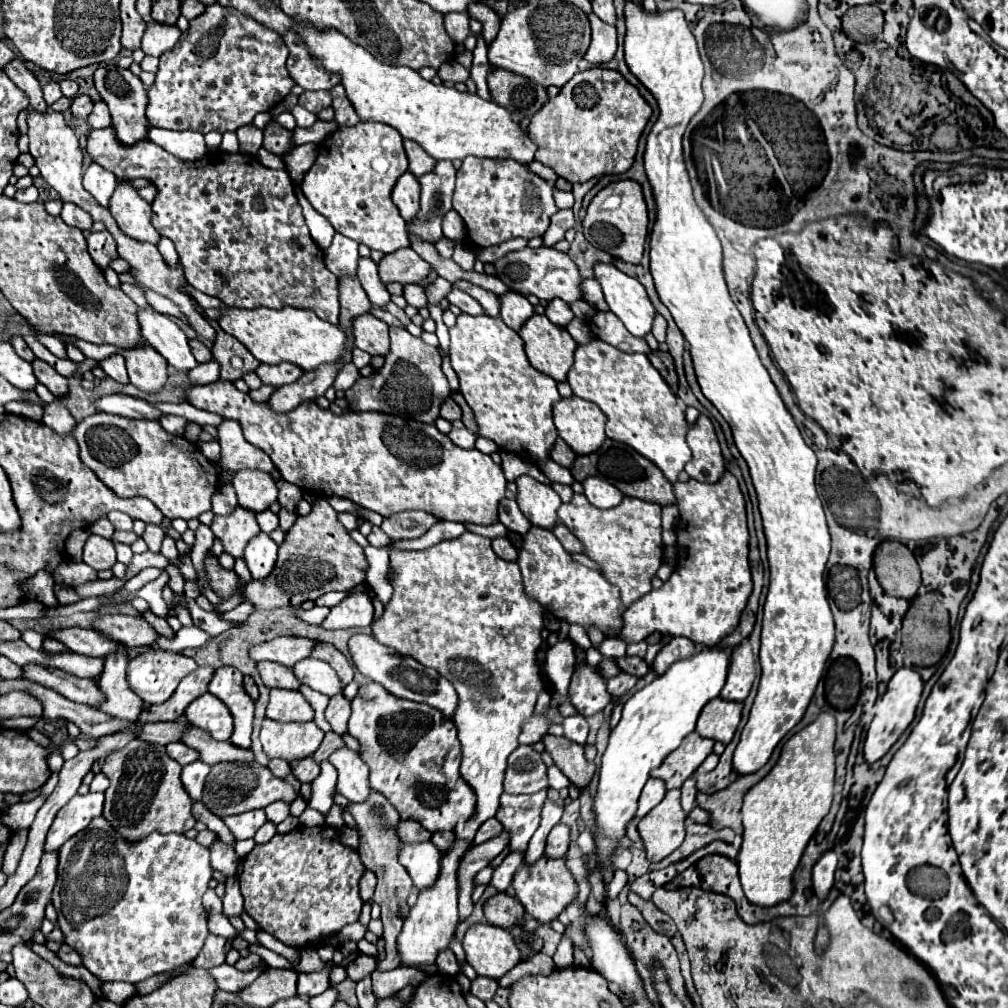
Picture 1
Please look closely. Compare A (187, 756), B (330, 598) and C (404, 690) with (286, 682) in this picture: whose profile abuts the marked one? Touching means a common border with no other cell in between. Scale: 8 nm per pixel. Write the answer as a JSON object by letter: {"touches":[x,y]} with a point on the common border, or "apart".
{"A":"apart","B":"apart","C":"apart"}

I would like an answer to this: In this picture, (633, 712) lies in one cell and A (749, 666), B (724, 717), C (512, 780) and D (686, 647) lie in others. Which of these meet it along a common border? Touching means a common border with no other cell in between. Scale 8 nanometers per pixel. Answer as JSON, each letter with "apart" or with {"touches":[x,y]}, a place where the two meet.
{"A":{"touches":[726,675]},"B":{"touches":[701,711]},"C":"apart","D":{"touches":[678,660]}}

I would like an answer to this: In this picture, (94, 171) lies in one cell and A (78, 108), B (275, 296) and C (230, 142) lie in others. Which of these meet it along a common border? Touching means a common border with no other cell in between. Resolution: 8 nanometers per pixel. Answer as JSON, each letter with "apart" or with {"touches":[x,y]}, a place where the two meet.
{"A":"apart","B":{"touches":[107,170]},"C":"apart"}

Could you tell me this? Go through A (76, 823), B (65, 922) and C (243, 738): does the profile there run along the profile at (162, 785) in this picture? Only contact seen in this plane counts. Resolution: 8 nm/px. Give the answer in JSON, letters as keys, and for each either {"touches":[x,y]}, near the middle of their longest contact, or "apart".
{"A":{"touches":[103,802]},"B":{"touches":[139,838]},"C":"apart"}

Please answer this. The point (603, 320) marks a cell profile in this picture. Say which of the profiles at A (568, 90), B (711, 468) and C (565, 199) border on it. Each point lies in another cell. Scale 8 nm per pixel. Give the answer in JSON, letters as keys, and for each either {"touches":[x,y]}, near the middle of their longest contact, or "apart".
{"A":"apart","B":"apart","C":"apart"}

